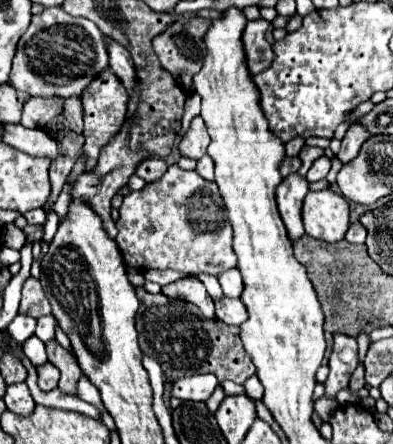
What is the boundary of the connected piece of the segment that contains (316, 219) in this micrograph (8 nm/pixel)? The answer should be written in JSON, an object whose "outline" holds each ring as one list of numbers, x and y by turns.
{"outline":[[332,189,310,191,302,209,306,235,320,241,340,241,348,231,348,201]]}

